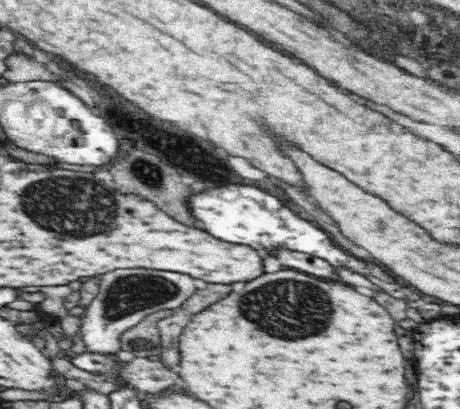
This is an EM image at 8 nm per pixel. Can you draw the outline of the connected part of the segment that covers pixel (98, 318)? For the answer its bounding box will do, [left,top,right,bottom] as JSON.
[80,267,195,355]

